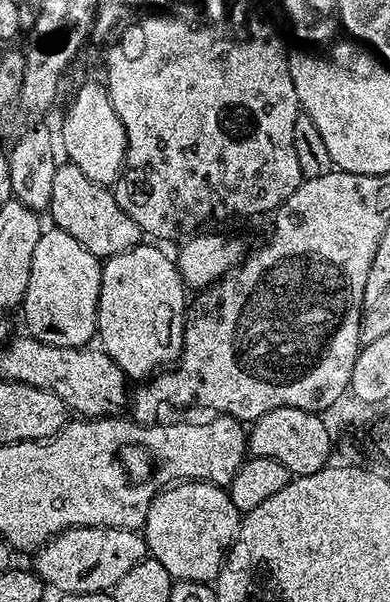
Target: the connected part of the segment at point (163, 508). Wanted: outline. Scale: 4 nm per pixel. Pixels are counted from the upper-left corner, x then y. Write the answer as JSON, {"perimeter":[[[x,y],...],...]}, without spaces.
{"perimeter":[[[211,481],[174,483],[157,494],[147,511],[143,536],[148,556],[163,563],[176,580],[216,582],[229,548],[237,540],[242,516],[220,485]]]}

